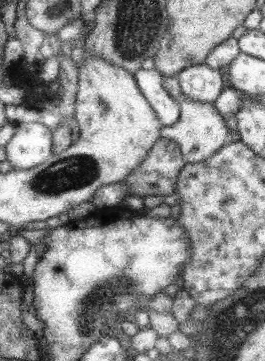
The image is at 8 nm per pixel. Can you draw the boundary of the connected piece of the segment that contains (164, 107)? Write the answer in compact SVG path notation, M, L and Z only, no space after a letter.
M155 68L149 71L139 69L134 73L134 78L141 93L146 97L150 106L153 107L158 118L161 119L162 125L175 125L180 121L180 106L163 88L163 77Z

